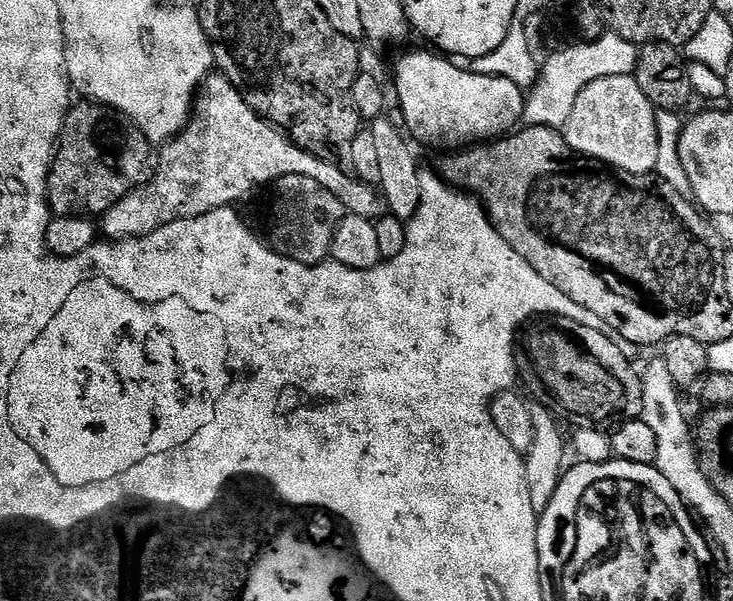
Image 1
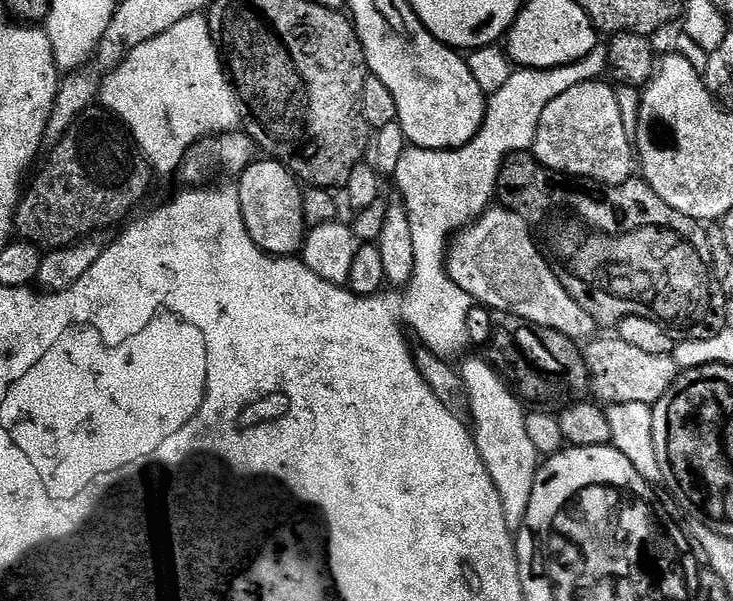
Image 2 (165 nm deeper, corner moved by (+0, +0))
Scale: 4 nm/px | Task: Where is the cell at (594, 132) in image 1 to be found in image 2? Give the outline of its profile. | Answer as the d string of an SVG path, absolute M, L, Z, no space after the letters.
M603 79L587 80L570 86L570 90L558 94L558 98L554 98L554 102L550 102L546 110L542 110L534 145L537 162L546 165L552 172L563 172L564 175L573 178L599 180L602 184L625 184L633 179L634 140L630 135L629 125L623 122L616 88L611 83L608 83L609 85L604 83Z

